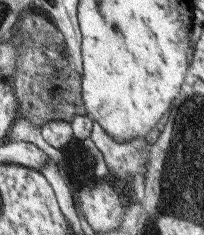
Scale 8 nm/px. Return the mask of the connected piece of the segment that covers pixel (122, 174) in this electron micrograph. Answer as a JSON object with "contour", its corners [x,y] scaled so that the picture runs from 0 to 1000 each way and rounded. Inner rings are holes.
{"contour":[[[456,519],[456,549],[436,583],[471,630],[500,647],[525,711],[578,766],[642,783],[667,740],[716,740],[730,664],[701,630],[721,617],[735,626],[735,617],[711,587],[569,604],[471,519]]]}

